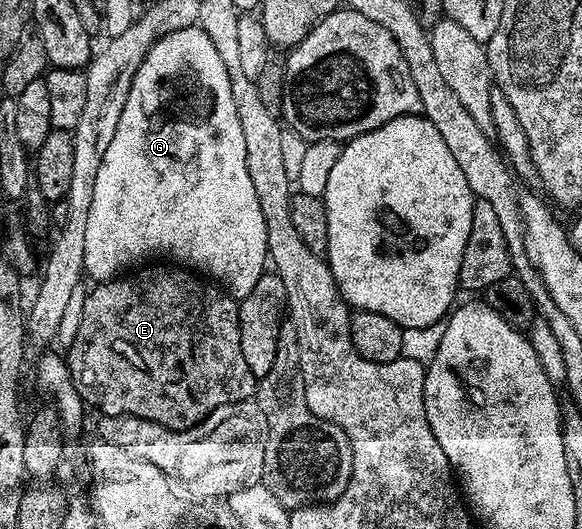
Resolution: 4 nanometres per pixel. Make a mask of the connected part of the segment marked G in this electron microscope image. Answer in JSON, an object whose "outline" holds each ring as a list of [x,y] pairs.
{"outline":[[[199,26],[165,32],[164,36],[152,44],[141,65],[134,74],[129,96],[125,100],[114,138],[102,156],[97,178],[90,189],[92,197],[86,200],[88,217],[86,218],[86,246],[84,247],[83,271],[93,276],[93,281],[103,282],[113,279],[125,271],[127,264],[135,260],[144,260],[147,256],[165,256],[165,261],[176,266],[195,270],[205,277],[218,282],[229,296],[237,301],[244,300],[250,290],[254,290],[260,275],[266,271],[268,259],[268,243],[266,242],[266,222],[262,218],[262,206],[258,206],[258,194],[254,194],[254,182],[250,182],[250,170],[246,170],[246,141],[242,135],[242,122],[238,122],[238,110],[234,110],[234,94],[230,94],[230,78],[226,74],[226,66],[222,66],[222,58],[218,58],[218,50],[214,50],[214,42],[206,38]]]}

